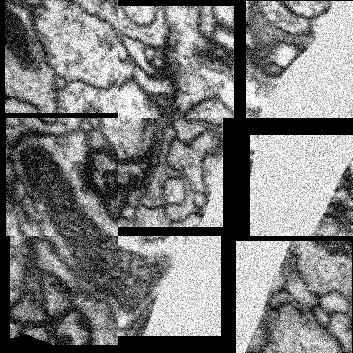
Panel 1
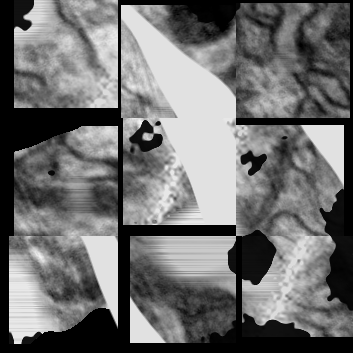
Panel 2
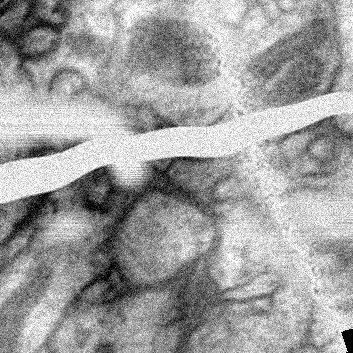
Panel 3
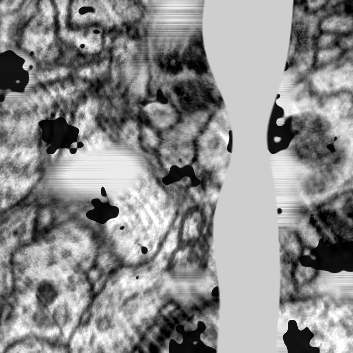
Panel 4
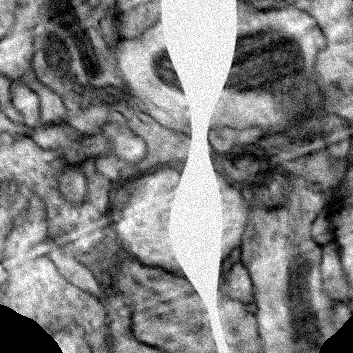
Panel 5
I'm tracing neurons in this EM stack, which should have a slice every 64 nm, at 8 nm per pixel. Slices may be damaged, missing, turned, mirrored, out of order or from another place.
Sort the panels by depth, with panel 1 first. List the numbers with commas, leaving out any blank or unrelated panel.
1, 2, 5, 3, 4

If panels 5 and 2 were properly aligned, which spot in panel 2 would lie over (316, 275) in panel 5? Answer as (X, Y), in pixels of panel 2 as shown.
(84, 183)

